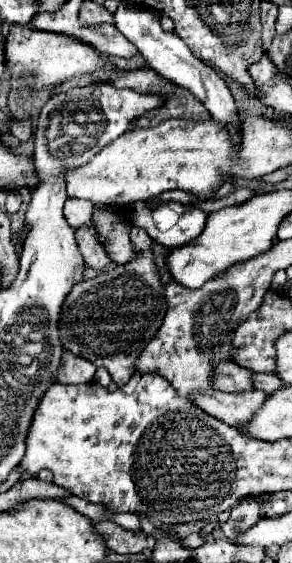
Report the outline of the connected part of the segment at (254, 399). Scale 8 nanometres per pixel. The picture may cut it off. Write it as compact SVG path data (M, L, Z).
M252 389L252 391L242 391L242 393L224 393L224 391L204 391L192 397L194 403L210 413L212 417L226 421L228 425L242 425L258 411L258 405L262 405L262 399L266 399L264 391Z

